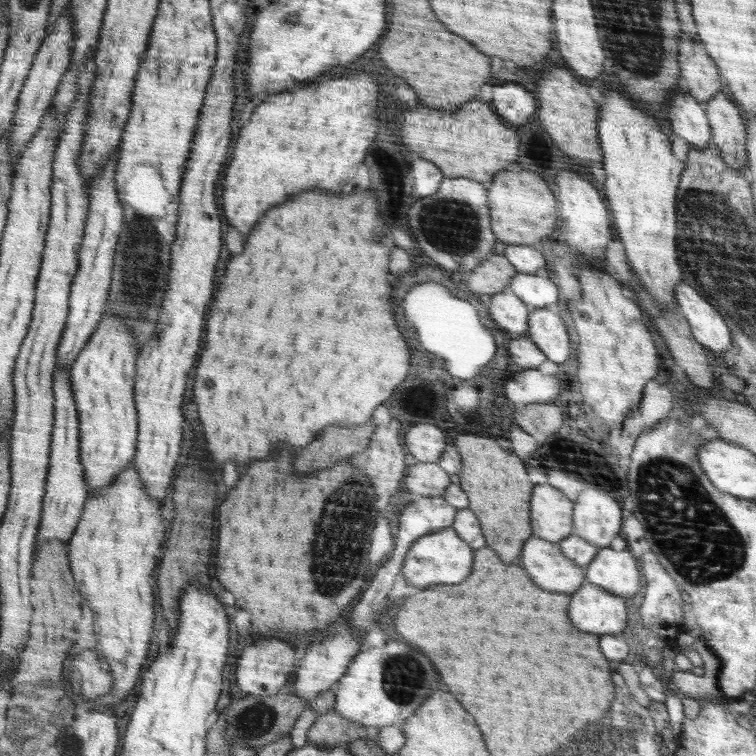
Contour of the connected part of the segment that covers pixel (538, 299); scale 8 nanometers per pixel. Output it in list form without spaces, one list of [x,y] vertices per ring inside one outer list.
[[[517,274],[508,286],[520,300],[532,310],[544,307],[561,307],[559,290],[552,278],[546,274]]]

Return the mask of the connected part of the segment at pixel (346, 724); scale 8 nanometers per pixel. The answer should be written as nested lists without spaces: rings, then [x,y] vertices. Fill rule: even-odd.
[[[332,710],[317,717],[314,724],[308,729],[307,742],[319,746],[344,746],[351,742],[367,738],[369,729],[357,722],[344,719]]]

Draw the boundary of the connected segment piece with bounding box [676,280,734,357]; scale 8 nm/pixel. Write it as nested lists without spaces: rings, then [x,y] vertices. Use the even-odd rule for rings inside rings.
[[[686,280],[678,284],[676,299],[681,314],[691,325],[691,332],[700,344],[717,357],[724,356],[728,350],[734,348],[730,326],[724,324],[718,310],[714,310]]]

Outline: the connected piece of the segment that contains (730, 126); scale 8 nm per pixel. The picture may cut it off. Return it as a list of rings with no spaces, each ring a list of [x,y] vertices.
[[[720,91],[710,102],[705,104],[707,115],[711,119],[712,142],[719,148],[723,160],[736,170],[746,170],[749,158],[746,158],[746,128],[738,108],[728,100],[728,94]]]

